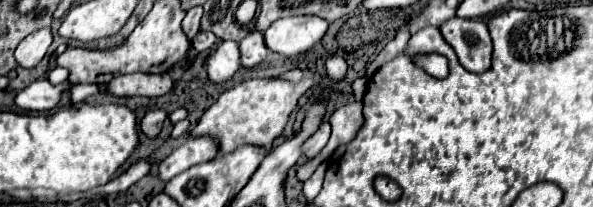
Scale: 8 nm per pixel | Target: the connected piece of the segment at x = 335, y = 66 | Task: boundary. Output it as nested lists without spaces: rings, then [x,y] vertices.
[[[328,56],[326,58],[326,70],[332,80],[342,80],[346,74],[346,60],[342,56]]]

